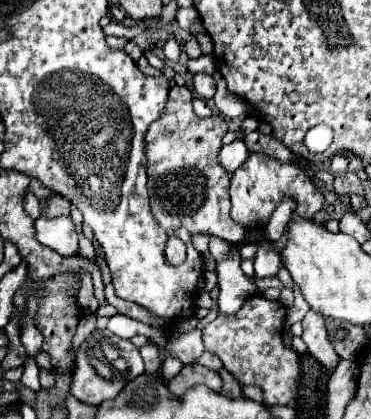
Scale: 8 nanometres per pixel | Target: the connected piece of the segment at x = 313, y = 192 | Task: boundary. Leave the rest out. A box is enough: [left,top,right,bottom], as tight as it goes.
[230,153,324,231]

